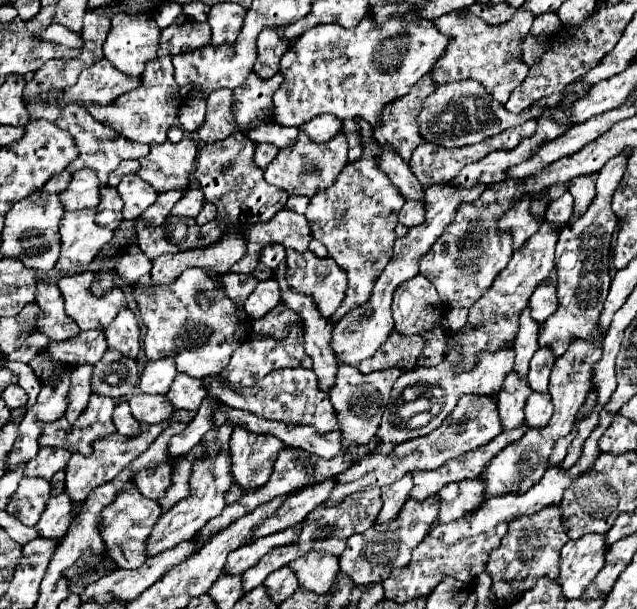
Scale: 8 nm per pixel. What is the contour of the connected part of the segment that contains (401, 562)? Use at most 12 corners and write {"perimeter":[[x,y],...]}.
{"perimeter":[[438,495],[348,539],[340,571],[356,585],[410,563],[438,519]]}

